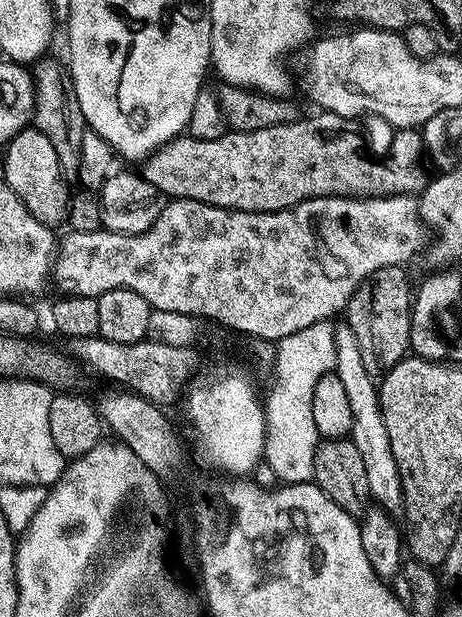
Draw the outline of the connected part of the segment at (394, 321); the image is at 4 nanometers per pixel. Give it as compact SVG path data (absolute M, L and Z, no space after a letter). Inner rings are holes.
M402 265L381 267L381 271L369 275L361 287L357 287L345 310L351 337L359 352L359 361L363 364L364 371L372 373L375 379L382 378L398 361L408 356L411 348L413 281L411 285L407 271Z

